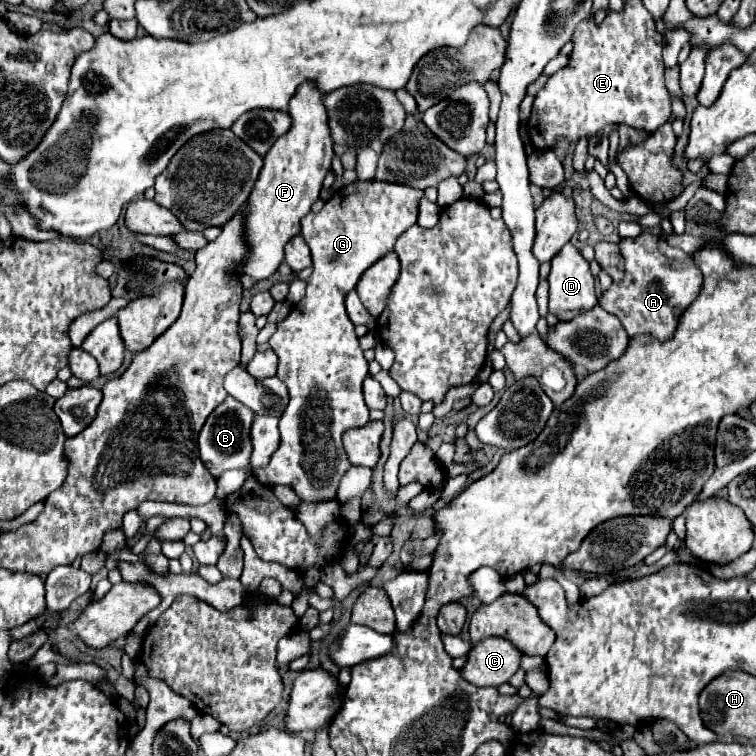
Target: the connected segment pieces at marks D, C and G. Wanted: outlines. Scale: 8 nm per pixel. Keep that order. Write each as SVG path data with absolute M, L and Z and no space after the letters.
M566 244L554 256L548 282L550 312L560 320L572 320L576 316L560 312L590 310L598 302L594 294L594 278L590 274L590 266L572 244Z
M488 638L472 646L468 662L462 674L476 686L494 686L508 682L516 670L524 652L504 638Z
M354 182L350 186L340 188L326 206L314 214L308 212L302 218L302 236L308 242L312 250L312 266L314 272L308 278L306 296L296 304L290 314L276 324L276 332L270 338L270 348L278 354L278 378L288 386L290 390L290 404L286 408L286 414L280 418L280 448L272 454L272 460L266 468L256 470L258 474L268 474L270 482L274 484L286 484L290 486L300 502L320 502L320 500L332 500L336 498L338 484L342 476L350 470L348 456L342 448L342 434L348 428L364 426L368 418L368 406L362 398L362 382L368 376L368 362L362 354L362 348L358 346L358 336L354 332L354 324L350 322L344 306L344 296L350 292L362 272L370 268L376 260L382 258L382 254L388 254L394 250L396 238L416 224L418 218L418 200L422 198L422 190L416 190L406 184L396 182Z

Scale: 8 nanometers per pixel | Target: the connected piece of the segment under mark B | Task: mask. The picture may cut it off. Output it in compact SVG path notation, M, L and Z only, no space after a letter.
M228 396L206 420L206 424L200 430L198 436L198 448L200 458L204 466L214 474L220 476L228 470L240 470L250 468L250 454L252 454L252 442L250 442L250 428L254 422L254 412L244 406L240 400Z

